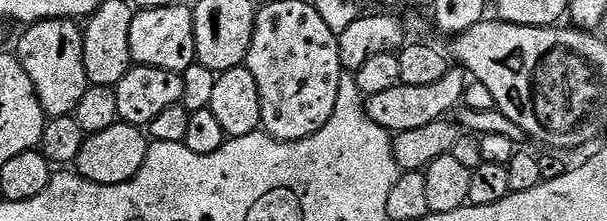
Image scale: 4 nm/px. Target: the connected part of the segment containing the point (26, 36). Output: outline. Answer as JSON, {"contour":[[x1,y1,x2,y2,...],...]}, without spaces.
{"contour":[[45,18,23,30,26,31,18,42,16,57,24,72,28,72,28,80,32,80,32,88,36,88,44,112,50,118,73,115,88,85,84,72,83,27,68,18]]}

